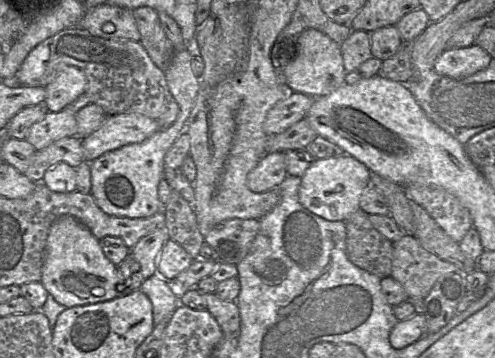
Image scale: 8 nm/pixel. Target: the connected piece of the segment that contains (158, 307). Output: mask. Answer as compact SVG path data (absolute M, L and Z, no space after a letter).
M158 270L154 275L144 280L140 290L149 297L152 303L154 325L165 319L170 319L180 305L180 291Z

